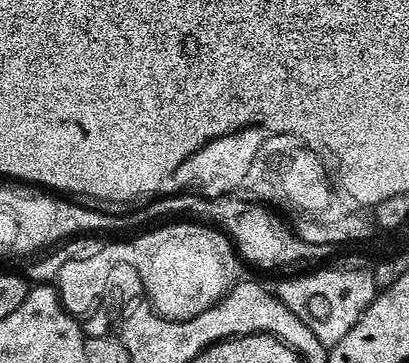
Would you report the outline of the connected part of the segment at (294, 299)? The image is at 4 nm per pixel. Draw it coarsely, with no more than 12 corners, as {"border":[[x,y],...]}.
{"border":[[325,268],[275,293],[332,346],[379,287],[372,271]]}

